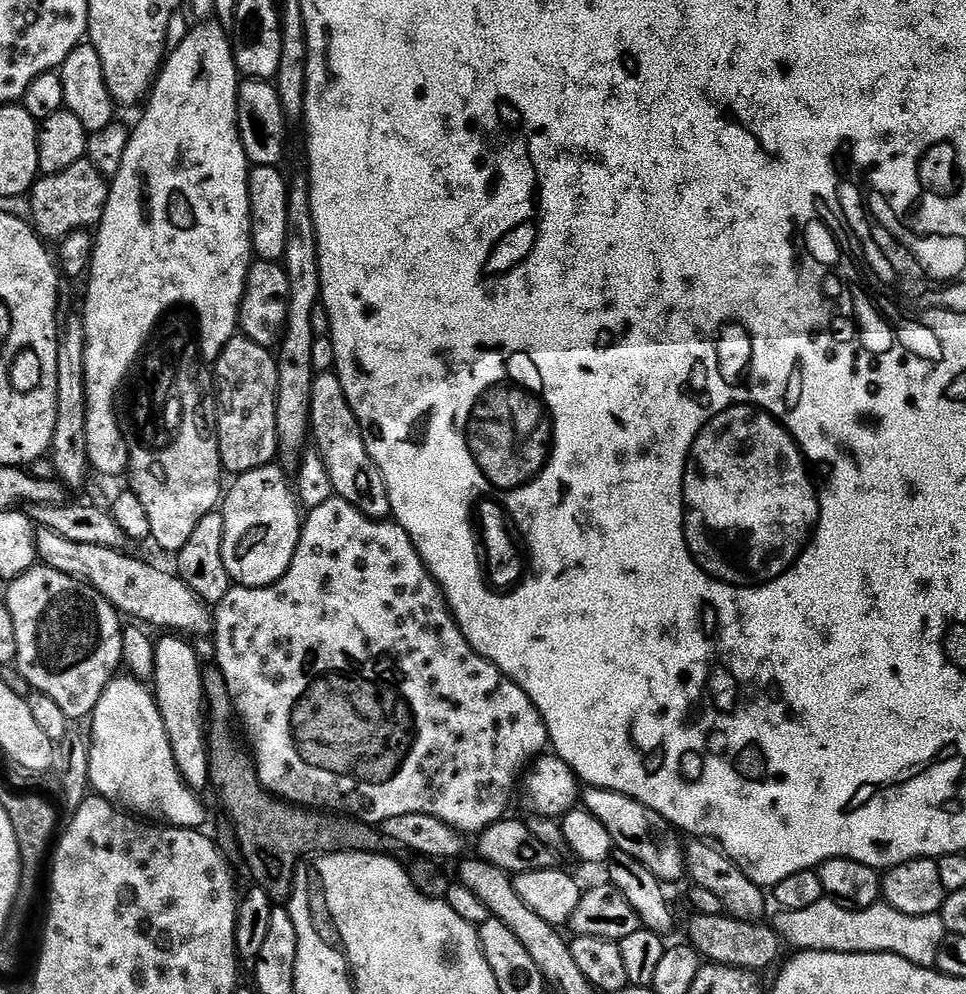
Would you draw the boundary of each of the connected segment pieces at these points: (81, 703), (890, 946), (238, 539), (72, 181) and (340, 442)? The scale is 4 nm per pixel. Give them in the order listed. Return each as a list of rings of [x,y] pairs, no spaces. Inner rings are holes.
[[[46,566],[34,567],[7,585],[9,588],[6,603],[10,610],[10,618],[14,618],[14,622],[18,622],[18,626],[14,626],[14,638],[18,638],[18,648],[22,648],[24,654],[28,652],[26,654],[28,658],[24,658],[24,654],[16,656],[16,658],[22,658],[22,662],[24,662],[24,665],[18,670],[32,670],[32,674],[38,674],[38,676],[32,676],[32,678],[22,678],[23,683],[29,689],[38,691],[44,696],[54,698],[54,702],[58,702],[58,706],[62,709],[62,714],[66,714],[69,721],[76,722],[76,720],[82,719],[83,716],[84,719],[91,717],[92,711],[98,706],[98,702],[106,690],[106,686],[117,675],[118,669],[116,667],[119,664],[121,667],[122,661],[126,656],[126,651],[124,652],[124,632],[120,629],[120,620],[122,621],[121,613],[117,612],[116,607],[104,596],[102,602],[100,602],[102,626],[104,626],[104,630],[102,630],[104,632],[104,644],[102,644],[102,648],[98,650],[98,654],[92,658],[92,662],[88,666],[76,666],[74,672],[64,674],[62,678],[60,676],[42,676],[42,672],[40,672],[42,668],[40,666],[32,666],[34,624],[32,624],[32,618],[24,616],[22,612],[28,610],[26,604],[30,602],[30,598],[34,594],[42,594],[42,598],[48,600],[50,592],[58,592],[60,588],[64,588],[66,586],[64,578],[71,578],[71,575],[62,574],[62,570],[54,570],[53,568],[52,574],[46,574]],[[34,670],[38,670],[38,672],[34,672]]]
[[[825,898],[807,910],[781,911],[779,915],[774,927],[781,941],[785,945],[793,944],[793,949],[842,954],[885,952],[909,960],[919,968],[932,968],[935,965],[946,935],[943,915],[911,917],[885,902],[869,908],[846,908],[837,900]]]
[[[275,463],[241,472],[222,500],[224,541],[222,556],[226,570],[242,588],[269,588],[284,577],[292,565],[300,541],[302,508],[284,468]]]
[[[86,158],[74,162],[74,166],[58,174],[41,175],[30,193],[30,222],[37,235],[46,242],[59,242],[75,232],[95,229],[106,210],[109,187],[109,180],[98,174],[97,168]]]
[[[335,371],[315,373],[310,394],[309,418],[314,440],[316,436],[315,447],[323,455],[335,495],[353,504],[359,512],[372,520],[388,520],[392,515],[392,507],[386,482],[374,458],[370,458],[364,441],[366,434],[360,429],[358,418],[350,408],[350,402],[346,400],[346,390],[342,388],[342,382]]]

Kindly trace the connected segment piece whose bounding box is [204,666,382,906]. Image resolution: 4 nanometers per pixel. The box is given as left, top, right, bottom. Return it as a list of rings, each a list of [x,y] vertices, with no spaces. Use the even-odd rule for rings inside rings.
[[[211,667],[204,668],[208,775],[211,787],[216,787],[220,804],[228,811],[228,820],[236,831],[236,844],[248,863],[251,883],[266,890],[273,905],[284,906],[292,899],[296,869],[309,858],[329,856],[335,852],[379,853],[382,843],[379,827],[343,814],[329,814],[324,810],[309,810],[289,804],[287,800],[281,800],[264,789],[251,751],[241,737],[241,741],[236,737],[237,725],[234,721],[238,713],[226,678],[219,667]]]

